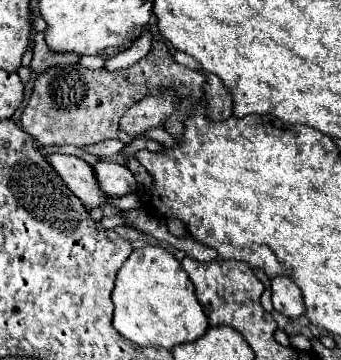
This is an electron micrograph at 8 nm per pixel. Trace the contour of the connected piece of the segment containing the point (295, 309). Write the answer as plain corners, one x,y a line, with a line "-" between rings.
272,278
272,304
278,312
282,312
288,318
298,318
304,314
302,292
296,286
296,282
292,282
292,278

